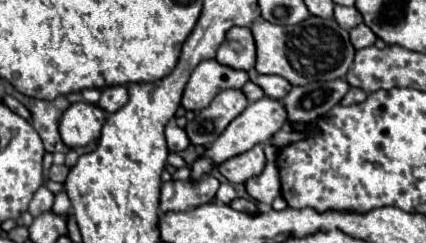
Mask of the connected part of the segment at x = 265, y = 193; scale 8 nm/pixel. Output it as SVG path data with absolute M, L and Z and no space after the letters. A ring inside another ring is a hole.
M277 162L275 164L265 164L265 170L257 176L245 182L247 194L257 200L259 204L271 206L271 202L281 194L279 192L279 172L277 172Z

